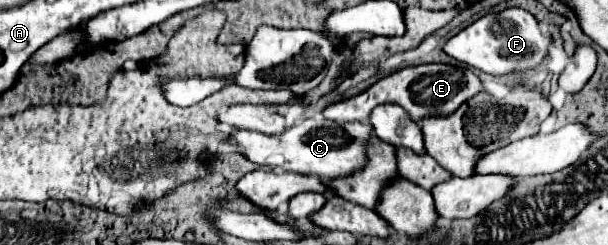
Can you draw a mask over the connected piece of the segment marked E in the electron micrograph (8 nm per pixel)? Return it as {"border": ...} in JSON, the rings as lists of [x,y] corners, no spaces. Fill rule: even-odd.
{"border":[[[423,64],[423,66],[409,66],[403,68],[387,78],[381,78],[363,94],[349,98],[339,104],[331,104],[323,110],[323,116],[333,122],[361,122],[369,120],[373,108],[379,104],[399,104],[409,112],[409,116],[417,122],[425,116],[447,116],[455,112],[463,102],[483,92],[483,82],[471,68],[457,68],[449,64]]]}

